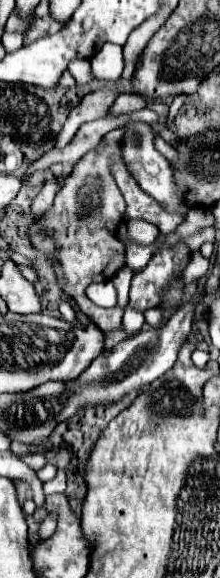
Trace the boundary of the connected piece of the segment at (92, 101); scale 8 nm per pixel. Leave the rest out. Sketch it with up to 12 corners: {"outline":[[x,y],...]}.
{"outline":[[98,90],[72,108],[58,134],[64,148],[88,120],[104,118],[116,90]]}

